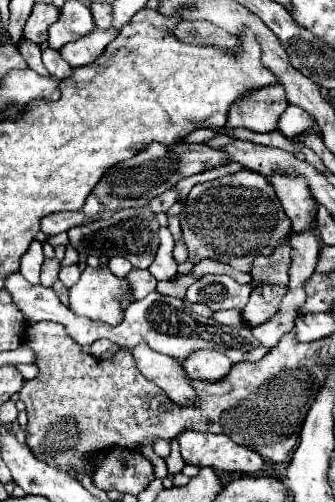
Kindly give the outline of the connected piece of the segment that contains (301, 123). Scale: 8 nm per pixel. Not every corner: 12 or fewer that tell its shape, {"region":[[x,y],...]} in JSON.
{"region":[[289,106],[277,122],[283,136],[305,134],[315,120],[301,108]]}

